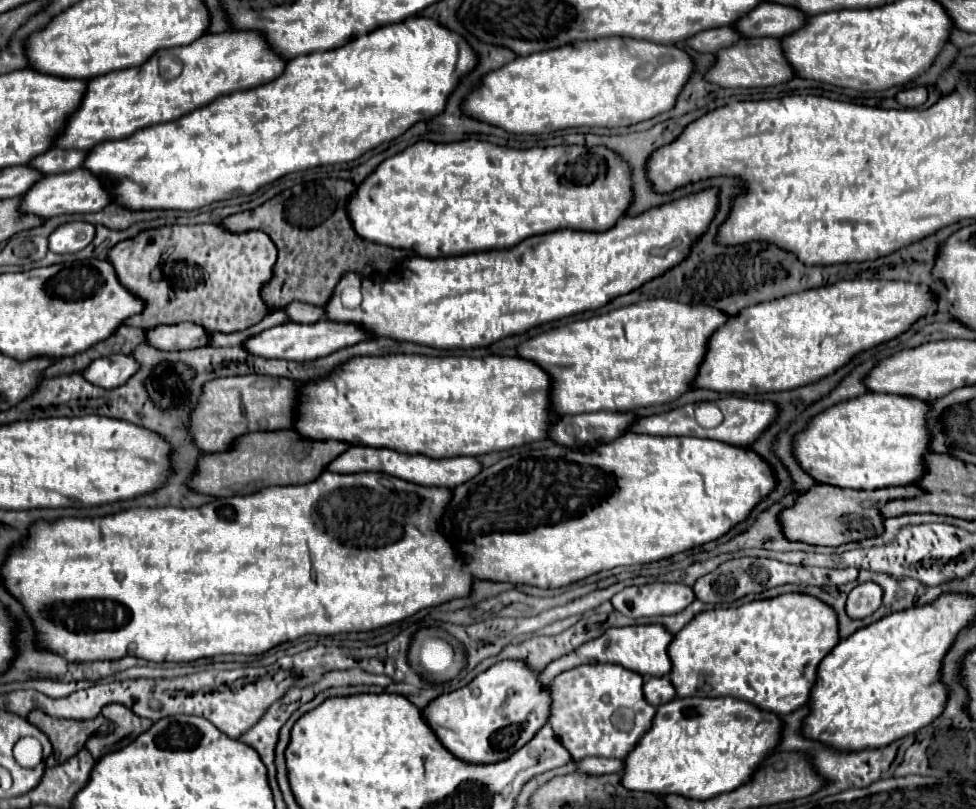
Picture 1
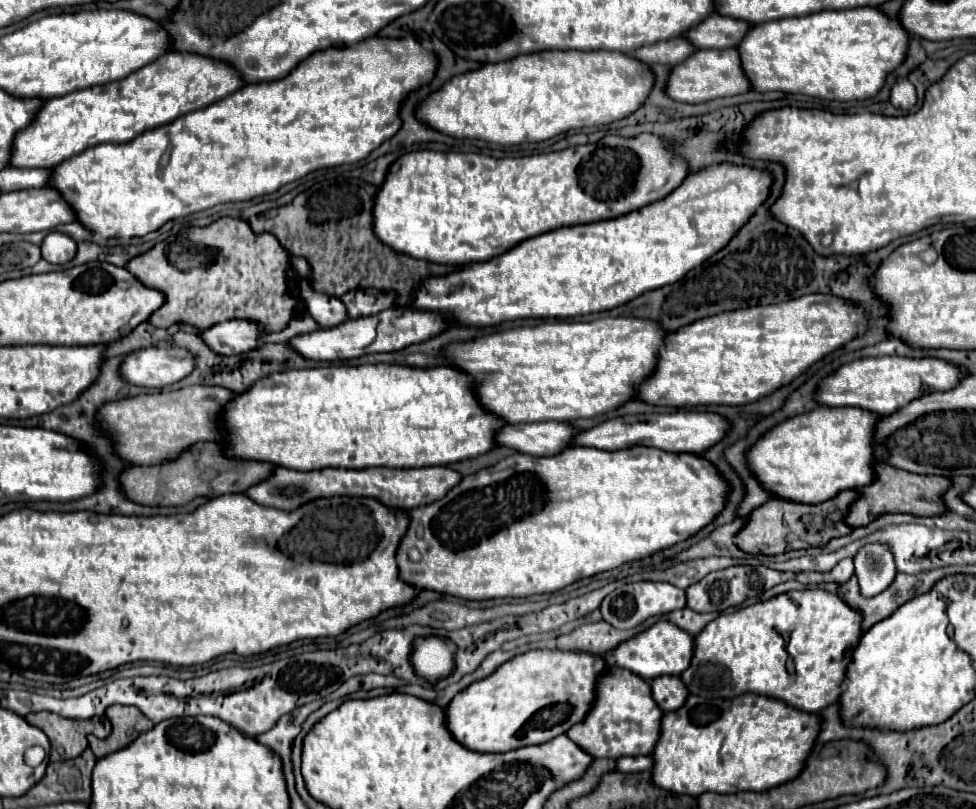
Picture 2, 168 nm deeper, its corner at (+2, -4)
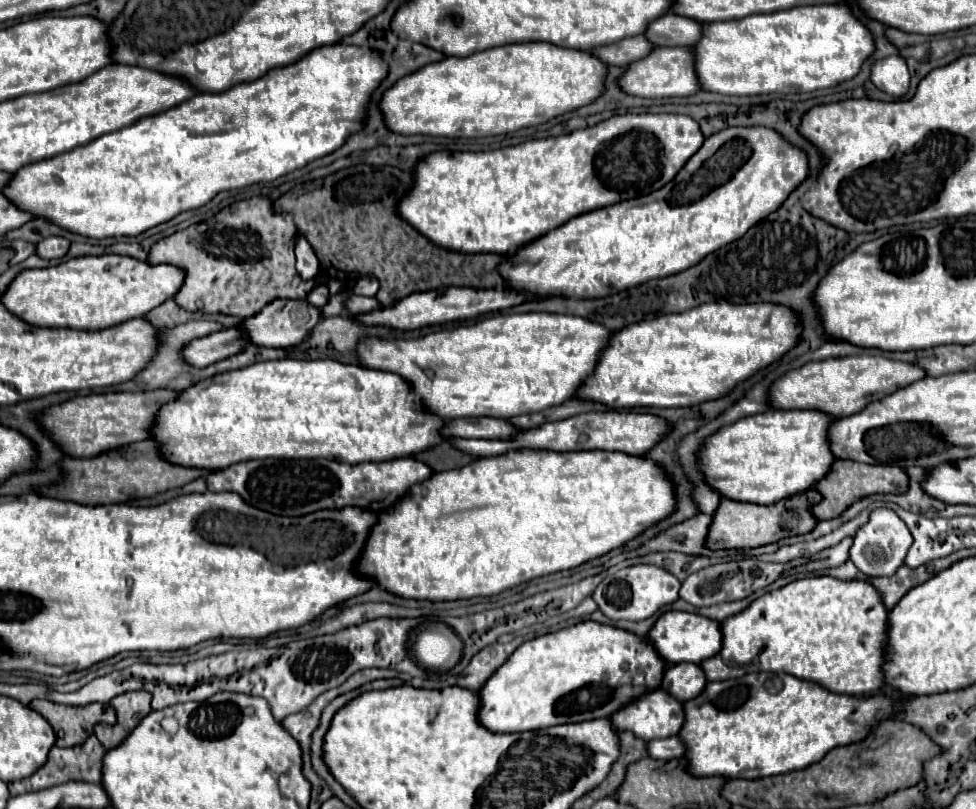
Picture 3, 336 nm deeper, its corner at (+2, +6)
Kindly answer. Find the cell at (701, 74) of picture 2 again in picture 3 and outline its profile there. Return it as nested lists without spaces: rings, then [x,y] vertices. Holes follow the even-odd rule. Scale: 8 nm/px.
[[[658,47],[652,49],[652,53],[648,53],[646,57],[632,61],[622,77],[618,79],[618,87],[628,93],[628,95],[636,95],[636,97],[682,97],[682,95],[692,95],[696,93],[698,87],[698,79],[694,73],[694,55],[690,47]]]

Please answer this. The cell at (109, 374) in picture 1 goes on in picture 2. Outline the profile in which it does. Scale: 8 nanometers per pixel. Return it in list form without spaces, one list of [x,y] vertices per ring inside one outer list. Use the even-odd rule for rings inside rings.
[[[148,347],[126,355],[120,375],[132,385],[166,387],[190,375],[194,355],[178,347]]]

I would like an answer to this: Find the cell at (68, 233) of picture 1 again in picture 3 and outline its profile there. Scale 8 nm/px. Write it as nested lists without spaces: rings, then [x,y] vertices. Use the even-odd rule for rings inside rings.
[[[48,237],[36,245],[36,255],[40,259],[60,259],[66,255],[70,243],[62,237]]]

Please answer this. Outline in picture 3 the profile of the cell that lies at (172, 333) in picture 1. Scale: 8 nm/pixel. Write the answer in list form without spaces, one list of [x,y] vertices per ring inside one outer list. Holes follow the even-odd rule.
[[[276,299],[258,315],[244,321],[244,329],[248,329],[250,341],[262,347],[296,347],[300,345],[316,323],[322,319],[322,311],[308,301],[292,301],[292,299]]]

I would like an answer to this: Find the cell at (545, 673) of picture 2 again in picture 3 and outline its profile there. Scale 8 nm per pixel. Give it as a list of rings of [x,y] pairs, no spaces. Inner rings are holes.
[[[582,621],[522,643],[498,669],[498,673],[494,673],[494,677],[480,689],[480,723],[494,733],[516,733],[610,717],[616,709],[622,709],[640,695],[658,689],[664,667],[666,661],[660,659],[646,637],[638,637],[612,625]]]

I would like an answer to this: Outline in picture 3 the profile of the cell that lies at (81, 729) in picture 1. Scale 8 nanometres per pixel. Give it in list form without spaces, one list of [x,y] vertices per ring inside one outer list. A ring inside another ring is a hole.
[[[34,699],[30,707],[48,719],[48,723],[58,735],[56,745],[60,747],[80,745],[88,735],[92,735],[94,725],[104,721],[108,715],[106,713],[108,707],[102,703],[72,707],[72,705],[52,703],[48,699]]]

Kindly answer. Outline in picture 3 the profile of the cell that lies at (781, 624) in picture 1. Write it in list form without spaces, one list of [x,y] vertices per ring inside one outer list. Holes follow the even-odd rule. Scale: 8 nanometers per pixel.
[[[824,575],[792,581],[786,587],[756,599],[742,613],[728,617],[728,621],[722,623],[722,635],[722,651],[700,663],[708,681],[736,679],[746,673],[765,671],[790,673],[794,677],[814,681],[828,691],[846,695],[862,695],[884,687],[882,665],[886,661],[884,651],[888,645],[888,609],[884,609],[880,593],[860,579],[840,581]]]

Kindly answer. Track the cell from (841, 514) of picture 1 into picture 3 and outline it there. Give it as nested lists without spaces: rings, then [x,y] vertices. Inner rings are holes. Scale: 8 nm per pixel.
[[[814,489],[802,491],[794,497],[782,499],[772,505],[752,505],[752,503],[736,503],[730,499],[722,499],[718,509],[712,515],[712,523],[708,527],[706,543],[704,547],[716,551],[716,549],[754,549],[768,543],[776,543],[784,537],[792,535],[804,535],[810,533],[818,519],[810,515],[810,507],[820,501],[820,493]]]

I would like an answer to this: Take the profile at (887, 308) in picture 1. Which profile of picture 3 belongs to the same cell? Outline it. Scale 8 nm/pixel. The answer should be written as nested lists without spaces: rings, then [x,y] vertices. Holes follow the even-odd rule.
[[[704,303],[684,313],[640,321],[616,331],[616,337],[612,337],[612,345],[604,349],[604,357],[600,357],[600,365],[596,365],[596,377],[592,377],[592,381],[584,381],[584,389],[580,389],[578,399],[602,403],[610,409],[692,407],[722,397],[738,383],[752,377],[758,369],[778,361],[788,349],[798,343],[798,335],[798,317],[790,313],[788,307],[768,303]]]

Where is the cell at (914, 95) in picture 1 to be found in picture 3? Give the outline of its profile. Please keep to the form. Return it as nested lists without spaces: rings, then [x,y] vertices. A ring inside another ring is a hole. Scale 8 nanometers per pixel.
[[[890,55],[876,61],[870,67],[870,81],[884,93],[892,97],[902,97],[908,93],[910,73],[906,61],[900,55]]]

